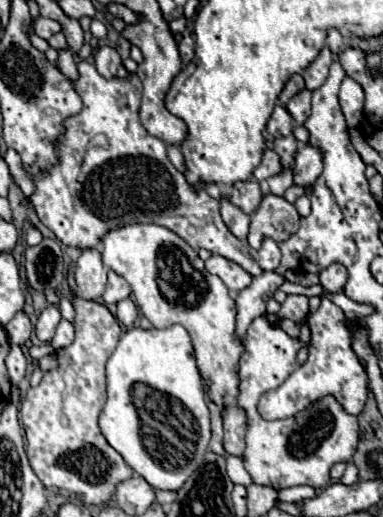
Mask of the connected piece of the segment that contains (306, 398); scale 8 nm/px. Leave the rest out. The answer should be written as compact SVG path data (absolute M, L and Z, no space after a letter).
M329 298L321 300L317 312L309 314L309 328L311 328L311 342L309 342L309 356L307 362L293 372L279 388L265 392L259 400L259 412L265 420L279 420L289 418L307 408L311 402L319 400L321 396L335 396L335 400L349 412L359 414L367 400L367 374L357 360L357 354L351 348L351 334L345 326L345 314L339 306L335 306Z

